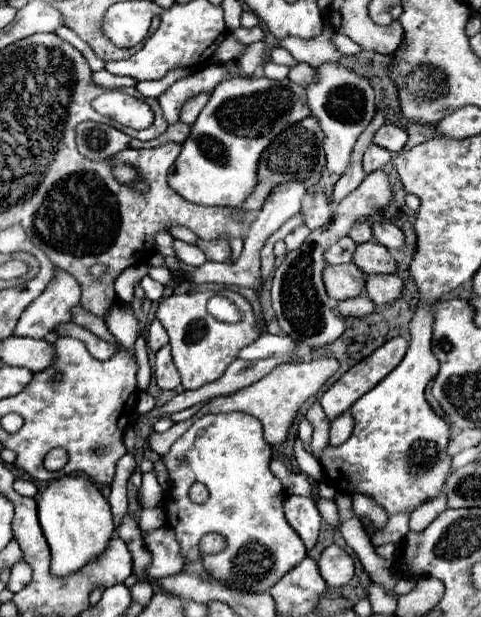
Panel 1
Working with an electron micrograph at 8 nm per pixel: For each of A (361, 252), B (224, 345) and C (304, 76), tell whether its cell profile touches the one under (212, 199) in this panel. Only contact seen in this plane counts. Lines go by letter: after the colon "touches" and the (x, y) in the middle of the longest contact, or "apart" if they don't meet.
A: apart
B: apart
C: touches (295, 82)

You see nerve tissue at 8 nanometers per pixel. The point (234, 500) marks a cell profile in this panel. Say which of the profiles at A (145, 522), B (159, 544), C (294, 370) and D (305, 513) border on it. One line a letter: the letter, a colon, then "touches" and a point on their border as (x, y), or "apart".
A: touches (165, 514)
B: touches (178, 542)
C: touches (224, 412)
D: touches (291, 526)

